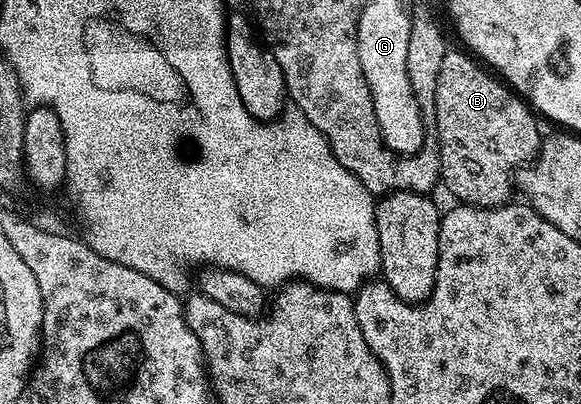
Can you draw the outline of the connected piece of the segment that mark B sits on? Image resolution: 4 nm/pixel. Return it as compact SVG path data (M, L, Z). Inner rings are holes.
M447 51L437 74L433 115L441 184L456 196L459 204L471 204L474 208L498 208L512 199L513 174L530 164L539 152L540 121L522 96L512 91L502 79L492 75L474 55L463 52Z

